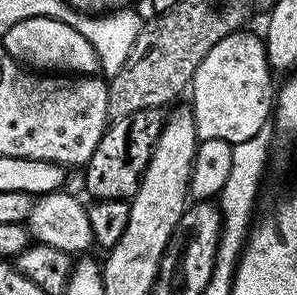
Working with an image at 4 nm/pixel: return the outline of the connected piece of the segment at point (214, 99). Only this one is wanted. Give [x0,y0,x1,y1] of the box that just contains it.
[190,29,276,145]

